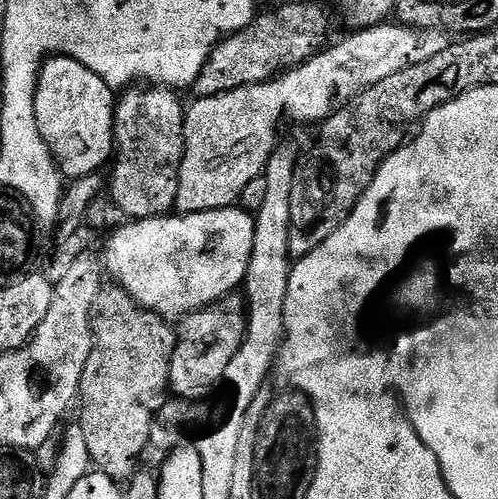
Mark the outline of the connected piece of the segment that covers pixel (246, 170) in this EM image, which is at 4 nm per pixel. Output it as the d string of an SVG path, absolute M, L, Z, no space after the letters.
M394 21L358 29L350 34L354 35L340 40L335 47L327 46L306 63L291 67L289 71L266 83L232 89L219 95L207 93L203 99L198 99L191 107L189 104L185 108L182 121L182 164L174 202L181 214L191 215L235 206L241 200L248 181L263 178L270 155L276 149L274 138L278 135L278 122L285 115L294 123L317 125L353 101L360 93L364 93L364 89L372 89L372 85L400 73L400 69L408 69L412 65L431 60L436 57L436 53L444 53L448 46L447 32L424 31L421 28L399 25Z

